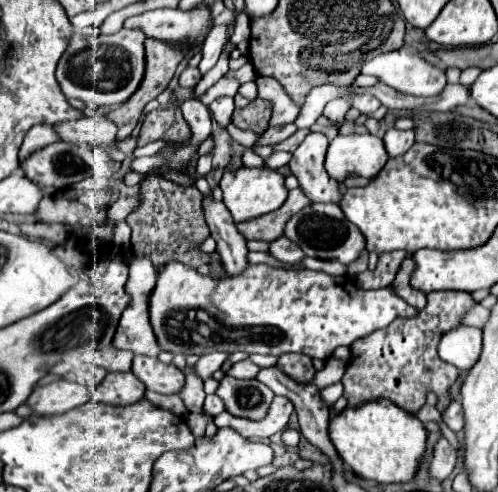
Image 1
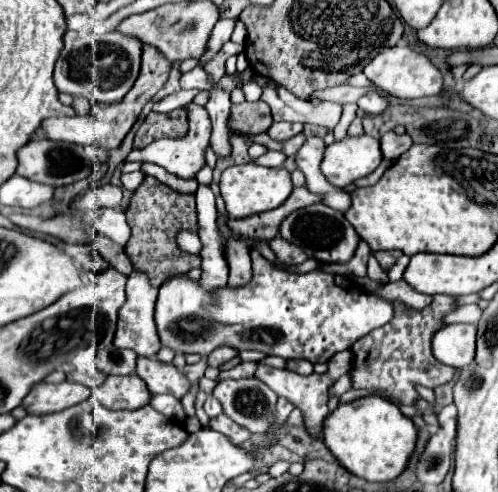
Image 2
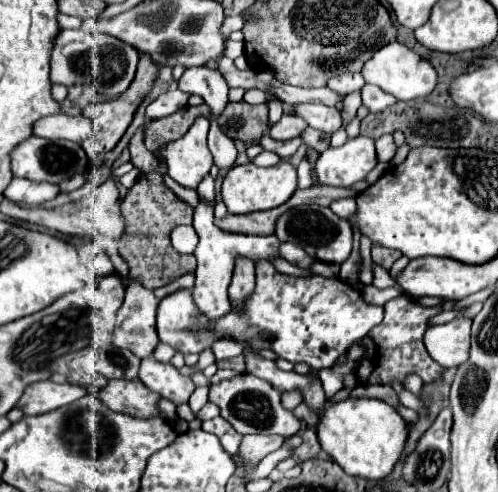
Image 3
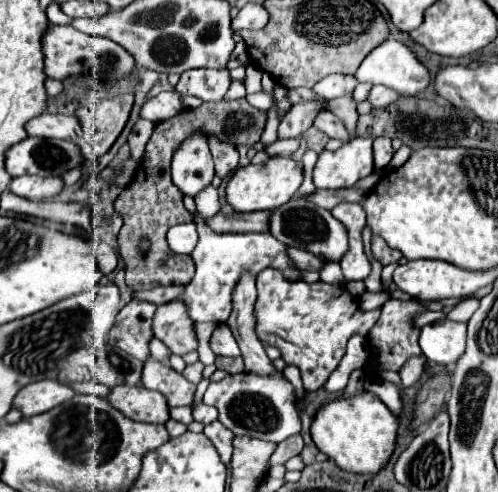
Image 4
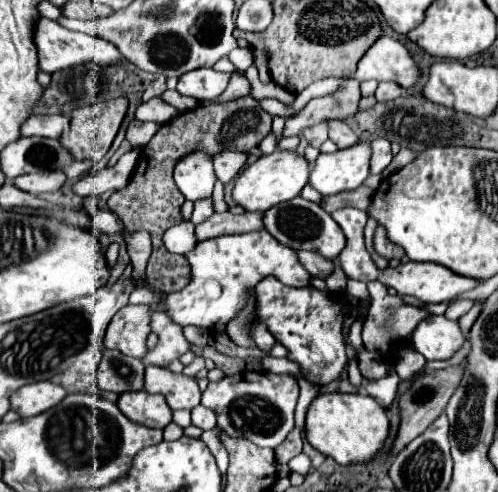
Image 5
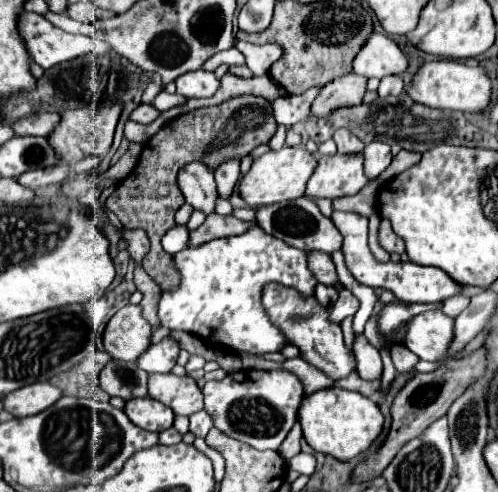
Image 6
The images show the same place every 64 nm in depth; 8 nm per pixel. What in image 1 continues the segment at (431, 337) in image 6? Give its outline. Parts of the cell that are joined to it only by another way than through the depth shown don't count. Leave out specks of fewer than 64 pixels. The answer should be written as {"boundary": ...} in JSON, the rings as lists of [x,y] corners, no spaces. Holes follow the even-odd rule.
{"boundary":[[[456,326],[444,332],[438,344],[438,356],[464,372],[472,368],[472,364],[476,364],[480,350],[482,350],[482,330],[472,326]]]}

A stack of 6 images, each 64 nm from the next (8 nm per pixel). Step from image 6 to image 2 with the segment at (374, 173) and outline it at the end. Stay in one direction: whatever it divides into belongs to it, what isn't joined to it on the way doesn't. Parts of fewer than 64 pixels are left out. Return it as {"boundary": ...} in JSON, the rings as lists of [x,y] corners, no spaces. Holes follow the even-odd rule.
{"boundary":[[[386,132],[380,138],[380,150],[382,150],[382,158],[384,160],[394,160],[394,158],[402,156],[410,146],[412,146],[412,140],[410,140],[408,134],[398,136],[394,132]]]}

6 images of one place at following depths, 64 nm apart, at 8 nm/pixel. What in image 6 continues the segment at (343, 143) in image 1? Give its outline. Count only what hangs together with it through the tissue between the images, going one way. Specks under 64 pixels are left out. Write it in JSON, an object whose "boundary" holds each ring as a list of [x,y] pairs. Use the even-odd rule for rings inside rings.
{"boundary":[[[362,154],[320,156],[320,162],[312,178],[308,180],[304,196],[328,200],[354,196],[364,184],[368,184],[362,162]]]}

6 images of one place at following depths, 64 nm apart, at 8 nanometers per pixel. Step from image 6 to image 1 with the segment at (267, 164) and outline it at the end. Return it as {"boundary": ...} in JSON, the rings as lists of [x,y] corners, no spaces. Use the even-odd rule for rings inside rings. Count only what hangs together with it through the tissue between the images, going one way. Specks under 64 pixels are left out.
{"boundary":[[[242,166],[236,172],[226,170],[222,180],[220,180],[220,190],[224,194],[224,204],[230,210],[236,224],[278,210],[288,196],[288,188],[284,186],[284,176],[276,170],[270,170],[270,168],[246,168],[246,166]]]}

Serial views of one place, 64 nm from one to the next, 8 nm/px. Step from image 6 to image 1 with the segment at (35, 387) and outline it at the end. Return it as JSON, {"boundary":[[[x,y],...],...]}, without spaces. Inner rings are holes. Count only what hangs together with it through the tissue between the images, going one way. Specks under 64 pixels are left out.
{"boundary":[[[58,380],[46,386],[36,386],[28,396],[26,404],[34,414],[50,416],[82,406],[84,402],[88,402],[88,398],[90,398],[90,390],[86,386],[68,380]]]}

